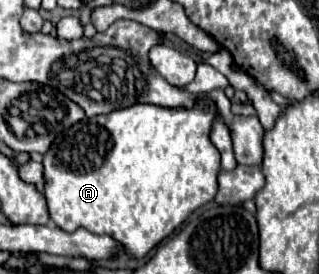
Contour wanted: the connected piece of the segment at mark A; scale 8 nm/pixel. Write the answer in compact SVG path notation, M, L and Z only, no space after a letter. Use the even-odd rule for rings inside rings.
M199 94L197 102L193 108L189 110L169 110L163 106L153 106L153 104L137 104L137 106L129 106L125 110L113 110L109 114L101 114L97 118L85 118L77 124L73 124L59 140L57 144L53 142L51 148L47 150L45 158L43 158L43 166L45 166L45 198L47 198L47 208L49 208L49 216L51 220L65 232L73 232L77 228L87 228L93 234L109 234L115 240L119 240L125 246L125 252L135 256L135 258L143 258L153 246L157 246L163 238L167 238L177 226L181 226L181 222L199 206L203 206L205 202L213 200L217 194L217 174L219 174L219 152L217 148L211 144L209 134L211 134L211 124L213 120L219 116L217 106L213 102L213 98L209 94Z

